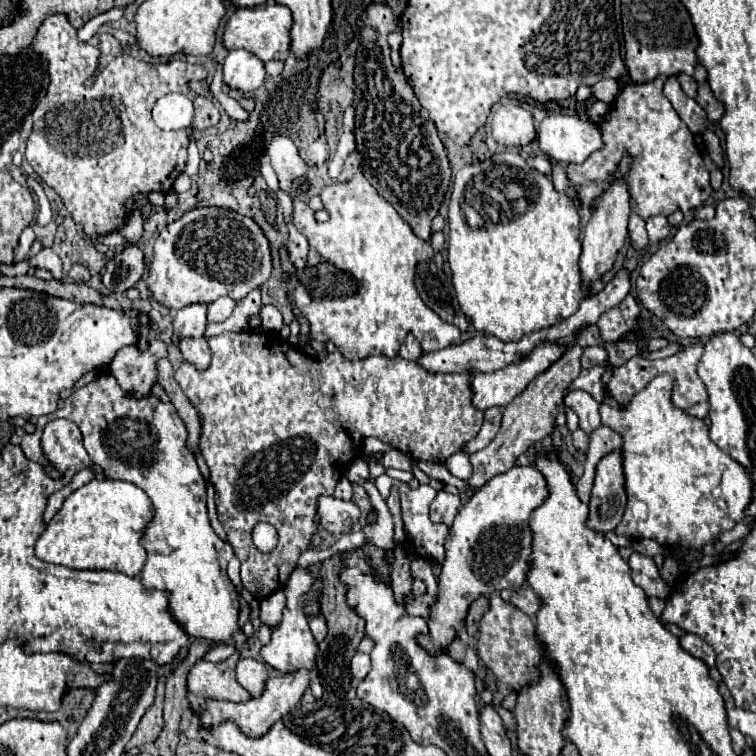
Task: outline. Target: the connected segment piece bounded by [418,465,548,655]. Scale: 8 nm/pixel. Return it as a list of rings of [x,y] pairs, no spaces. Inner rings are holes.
[[[514,465],[506,473],[494,475],[480,487],[456,515],[446,541],[446,559],[440,575],[440,597],[432,605],[428,637],[418,637],[432,655],[446,649],[464,627],[468,605],[480,597],[502,589],[520,589],[532,567],[530,515],[548,497],[544,475],[534,467]]]

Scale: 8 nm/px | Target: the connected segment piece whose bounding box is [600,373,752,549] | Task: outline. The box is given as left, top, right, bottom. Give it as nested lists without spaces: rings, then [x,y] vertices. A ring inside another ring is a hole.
[[[670,375],[654,377],[640,393],[636,393],[626,405],[608,407],[600,405],[602,425],[614,429],[622,435],[622,465],[626,479],[626,511],[616,527],[616,535],[624,535],[628,539],[654,539],[660,545],[682,545],[702,549],[706,543],[714,541],[722,531],[730,531],[736,525],[736,519],[744,519],[744,509],[752,499],[752,479],[748,471],[736,463],[728,453],[720,451],[708,437],[708,427],[702,419],[690,417],[684,409],[672,403],[672,387],[674,379]],[[722,485],[722,497],[714,497],[714,489]]]

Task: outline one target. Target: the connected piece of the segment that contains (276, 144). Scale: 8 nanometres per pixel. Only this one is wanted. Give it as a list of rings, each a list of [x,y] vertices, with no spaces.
[[[276,135],[268,143],[268,155],[272,159],[272,167],[278,175],[280,189],[290,193],[290,187],[295,178],[303,175],[303,170],[307,170],[307,165],[300,157],[296,145],[292,139]]]

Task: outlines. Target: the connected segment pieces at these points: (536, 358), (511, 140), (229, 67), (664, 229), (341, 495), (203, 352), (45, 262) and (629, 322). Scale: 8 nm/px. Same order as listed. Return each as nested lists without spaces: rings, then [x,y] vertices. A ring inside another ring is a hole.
[[[544,343],[540,347],[536,347],[528,357],[524,359],[518,359],[516,363],[504,367],[504,369],[498,369],[494,373],[474,373],[474,379],[472,379],[472,405],[480,411],[486,411],[490,407],[506,407],[516,395],[520,395],[526,385],[538,377],[542,371],[546,371],[556,359],[562,357],[562,353],[566,351],[566,347],[560,347],[560,345],[550,345],[550,343]]]
[[[502,105],[492,117],[492,137],[504,147],[522,147],[534,141],[532,113],[518,105]]]
[[[232,49],[224,59],[224,83],[228,83],[232,89],[250,93],[256,91],[264,79],[264,63],[256,55],[244,49]]]
[[[656,215],[656,217],[650,217],[646,221],[646,231],[648,231],[650,243],[660,243],[660,241],[664,241],[672,233],[672,227],[668,225],[664,215]]]
[[[342,477],[342,479],[338,481],[336,491],[334,491],[334,497],[336,497],[336,499],[344,499],[344,501],[350,501],[350,499],[352,499],[352,483],[350,483],[346,477]]]
[[[180,339],[180,351],[186,361],[194,363],[198,369],[206,369],[210,361],[210,349],[206,339]]]
[[[42,249],[38,255],[34,255],[30,259],[30,265],[50,271],[54,275],[54,279],[58,279],[58,281],[62,279],[62,261],[52,249]]]
[[[628,295],[620,305],[606,311],[598,319],[596,327],[598,327],[600,335],[602,335],[602,339],[604,341],[618,341],[624,335],[628,335],[634,329],[636,321],[638,321],[638,313],[640,313],[638,303],[634,301],[632,295]]]

